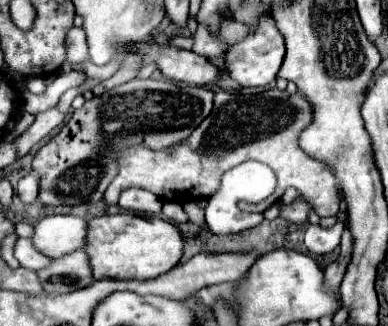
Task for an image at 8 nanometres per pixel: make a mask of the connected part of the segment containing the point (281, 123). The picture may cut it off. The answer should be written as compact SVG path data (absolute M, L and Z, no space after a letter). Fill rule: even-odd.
M266 90L260 94L230 94L218 92L214 96L214 110L210 116L180 144L164 150L150 148L128 148L120 156L118 176L112 180L104 192L104 202L114 206L118 198L128 188L142 188L156 194L162 200L188 202L196 198L210 198L220 188L220 178L230 168L246 160L258 160L268 164L276 178L276 190L264 202L248 206L240 202L242 210L264 212L276 204L288 186L294 186L308 202L312 202L318 216L336 216L342 200L340 182L334 172L320 160L306 154L300 144L300 132L312 122L314 108L302 92L288 94L286 90Z

